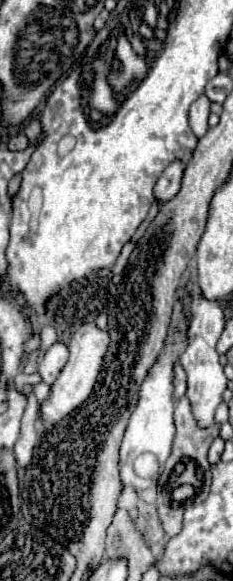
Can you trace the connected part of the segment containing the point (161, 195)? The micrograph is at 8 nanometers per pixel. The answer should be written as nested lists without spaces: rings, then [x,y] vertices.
[[[174,161],[172,165],[168,165],[168,169],[164,169],[164,173],[160,175],[160,179],[154,185],[154,197],[158,203],[170,201],[178,193],[182,175],[184,175],[184,163],[180,163],[180,161]]]

